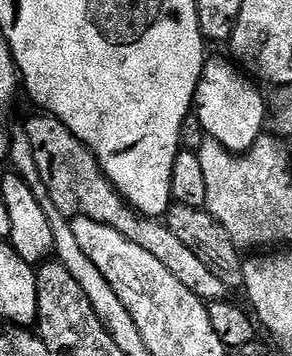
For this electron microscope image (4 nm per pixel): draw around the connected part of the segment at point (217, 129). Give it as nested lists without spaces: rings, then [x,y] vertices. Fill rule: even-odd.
[[[206,59],[197,93],[193,95],[195,113],[202,123],[206,137],[217,140],[232,152],[248,151],[250,145],[263,134],[261,128],[267,122],[267,100],[258,85],[232,59]]]

